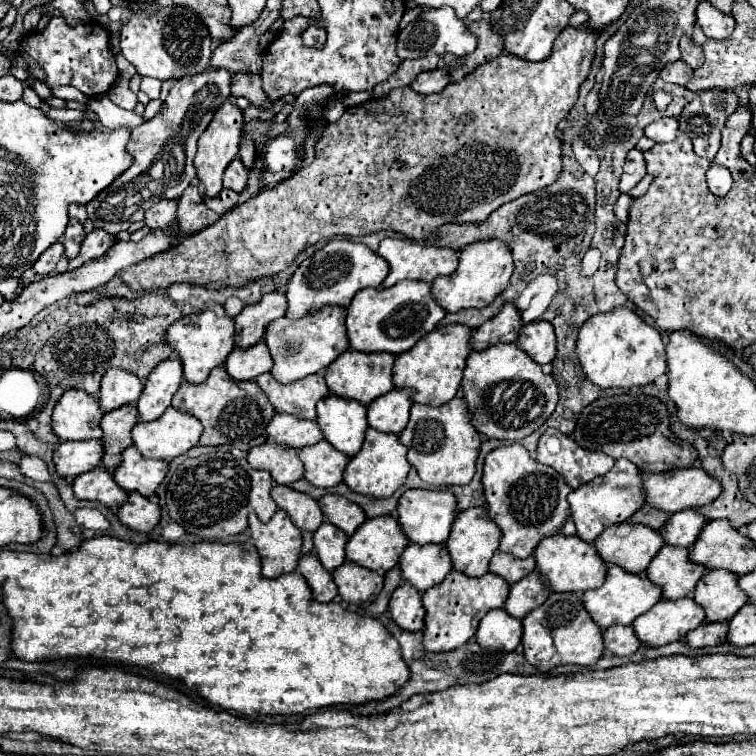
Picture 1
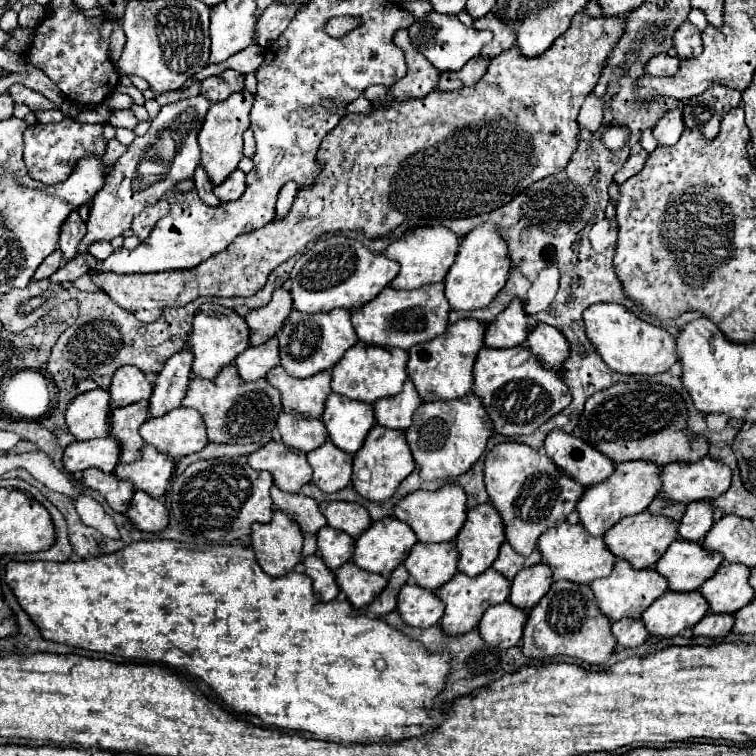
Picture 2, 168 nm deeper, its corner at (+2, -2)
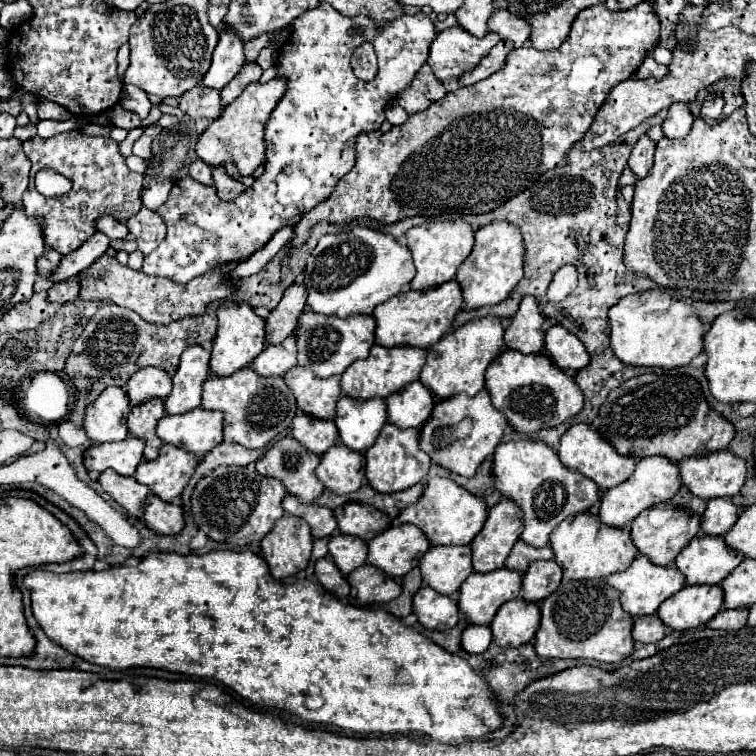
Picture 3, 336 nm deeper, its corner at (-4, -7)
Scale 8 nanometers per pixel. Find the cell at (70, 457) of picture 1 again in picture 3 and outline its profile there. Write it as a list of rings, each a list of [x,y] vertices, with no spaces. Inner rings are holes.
[[[128,436],[122,442],[94,444],[84,452],[84,466],[88,470],[104,472],[106,468],[116,470],[122,476],[132,476],[136,466],[144,458],[144,440],[136,436]]]

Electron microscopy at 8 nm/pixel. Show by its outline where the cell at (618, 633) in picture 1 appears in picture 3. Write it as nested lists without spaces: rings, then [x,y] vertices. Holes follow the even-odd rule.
[[[640,616],[634,622],[632,636],[638,644],[652,644],[666,636],[666,624],[658,616]]]

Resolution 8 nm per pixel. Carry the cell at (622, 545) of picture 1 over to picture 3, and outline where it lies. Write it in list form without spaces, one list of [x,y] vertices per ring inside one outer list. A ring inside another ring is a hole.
[[[670,502],[656,504],[650,510],[644,510],[632,522],[632,540],[640,554],[648,556],[656,566],[672,566],[674,558],[682,552],[682,548],[700,532],[700,518],[688,512],[686,508],[678,508]]]

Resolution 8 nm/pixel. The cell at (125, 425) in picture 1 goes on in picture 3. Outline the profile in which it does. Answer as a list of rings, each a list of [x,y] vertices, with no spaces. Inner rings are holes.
[[[152,398],[146,404],[134,406],[130,416],[128,416],[130,434],[134,434],[134,436],[138,436],[146,442],[146,448],[144,448],[144,458],[146,460],[158,458],[162,440],[156,436],[156,424],[164,414],[166,414],[164,412],[164,402],[160,398]]]

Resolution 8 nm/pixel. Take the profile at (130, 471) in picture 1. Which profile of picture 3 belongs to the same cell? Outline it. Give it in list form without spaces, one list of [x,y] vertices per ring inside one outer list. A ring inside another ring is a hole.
[[[164,444],[156,460],[144,460],[138,466],[134,478],[148,486],[152,494],[160,496],[166,502],[172,502],[186,488],[198,462],[198,456],[178,446]]]

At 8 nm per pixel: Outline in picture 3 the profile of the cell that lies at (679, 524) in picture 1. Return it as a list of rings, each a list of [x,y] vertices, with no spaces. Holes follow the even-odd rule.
[[[730,498],[708,500],[708,508],[702,514],[702,532],[708,536],[724,536],[738,520],[738,506]]]

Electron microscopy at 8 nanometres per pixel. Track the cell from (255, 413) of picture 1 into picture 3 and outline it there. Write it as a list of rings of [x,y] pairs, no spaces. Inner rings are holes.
[[[250,366],[222,378],[210,376],[204,382],[202,408],[224,412],[224,440],[238,442],[246,448],[266,448],[282,430],[290,428],[296,416],[296,400],[280,376],[262,378]]]

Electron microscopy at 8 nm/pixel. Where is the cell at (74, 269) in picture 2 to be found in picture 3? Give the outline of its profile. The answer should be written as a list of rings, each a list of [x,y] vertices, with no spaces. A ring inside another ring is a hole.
[[[76,278],[68,280],[68,282],[60,282],[60,284],[54,284],[46,294],[50,302],[58,302],[58,304],[64,304],[64,302],[72,302],[76,296],[78,296],[78,290],[80,290],[80,284],[76,282]]]

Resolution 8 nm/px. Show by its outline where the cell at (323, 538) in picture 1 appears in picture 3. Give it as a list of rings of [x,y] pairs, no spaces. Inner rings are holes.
[[[336,534],[328,542],[330,556],[340,568],[342,574],[350,574],[354,568],[366,564],[368,556],[368,546],[362,538],[358,536],[346,536],[346,534]]]

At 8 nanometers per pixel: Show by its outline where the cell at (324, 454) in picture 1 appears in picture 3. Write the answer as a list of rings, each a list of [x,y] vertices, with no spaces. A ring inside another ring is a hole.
[[[336,444],[322,456],[316,476],[328,490],[336,494],[356,492],[366,476],[364,454],[354,452],[344,444]]]

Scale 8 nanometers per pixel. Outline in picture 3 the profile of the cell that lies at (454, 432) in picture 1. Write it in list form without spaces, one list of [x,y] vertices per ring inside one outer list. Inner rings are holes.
[[[482,390],[476,396],[458,394],[446,400],[440,400],[434,406],[430,420],[420,430],[420,448],[432,458],[432,462],[448,468],[450,472],[462,476],[474,476],[482,460],[494,454],[494,448],[500,444],[504,430],[508,428],[506,416],[498,412],[490,400],[490,392]]]

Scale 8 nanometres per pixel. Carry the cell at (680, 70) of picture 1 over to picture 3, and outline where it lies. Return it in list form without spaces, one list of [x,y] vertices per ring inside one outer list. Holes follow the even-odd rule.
[[[648,56],[648,58],[640,64],[636,76],[638,76],[638,78],[662,78],[662,76],[666,76],[666,66],[658,64],[652,56]]]

